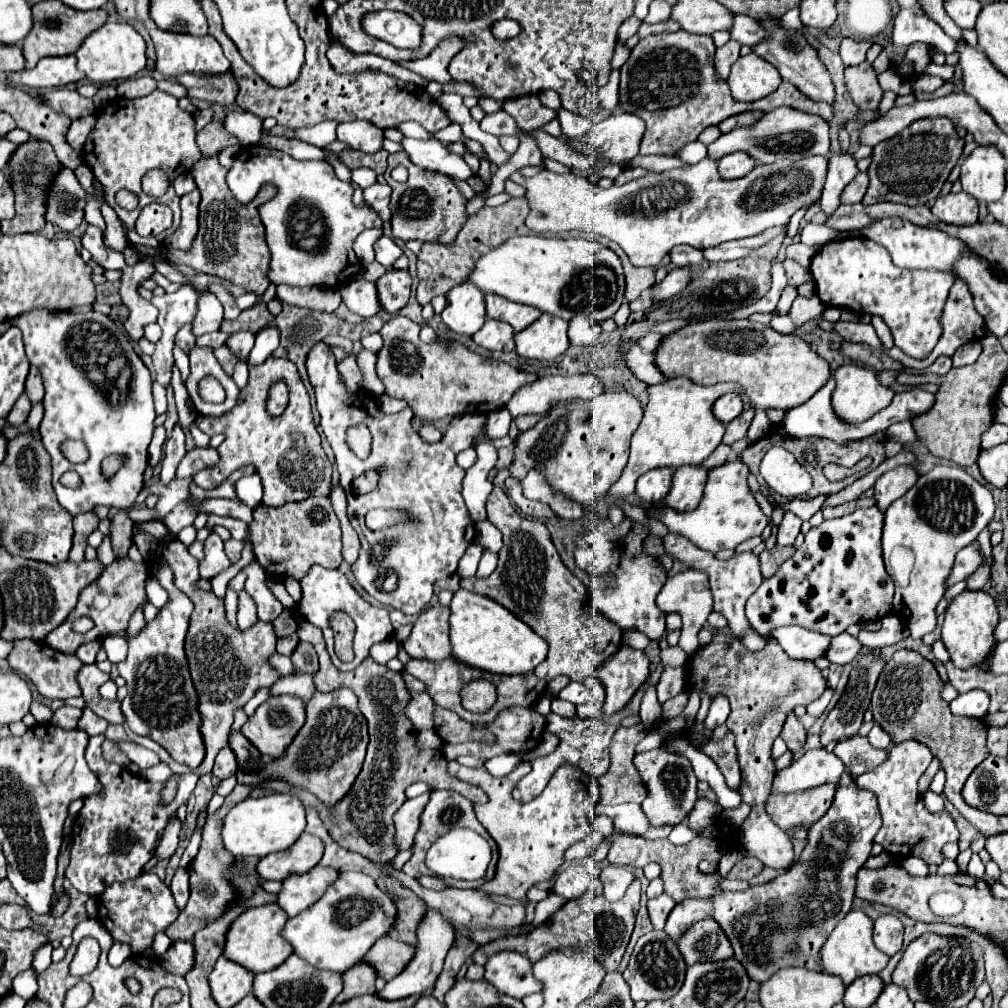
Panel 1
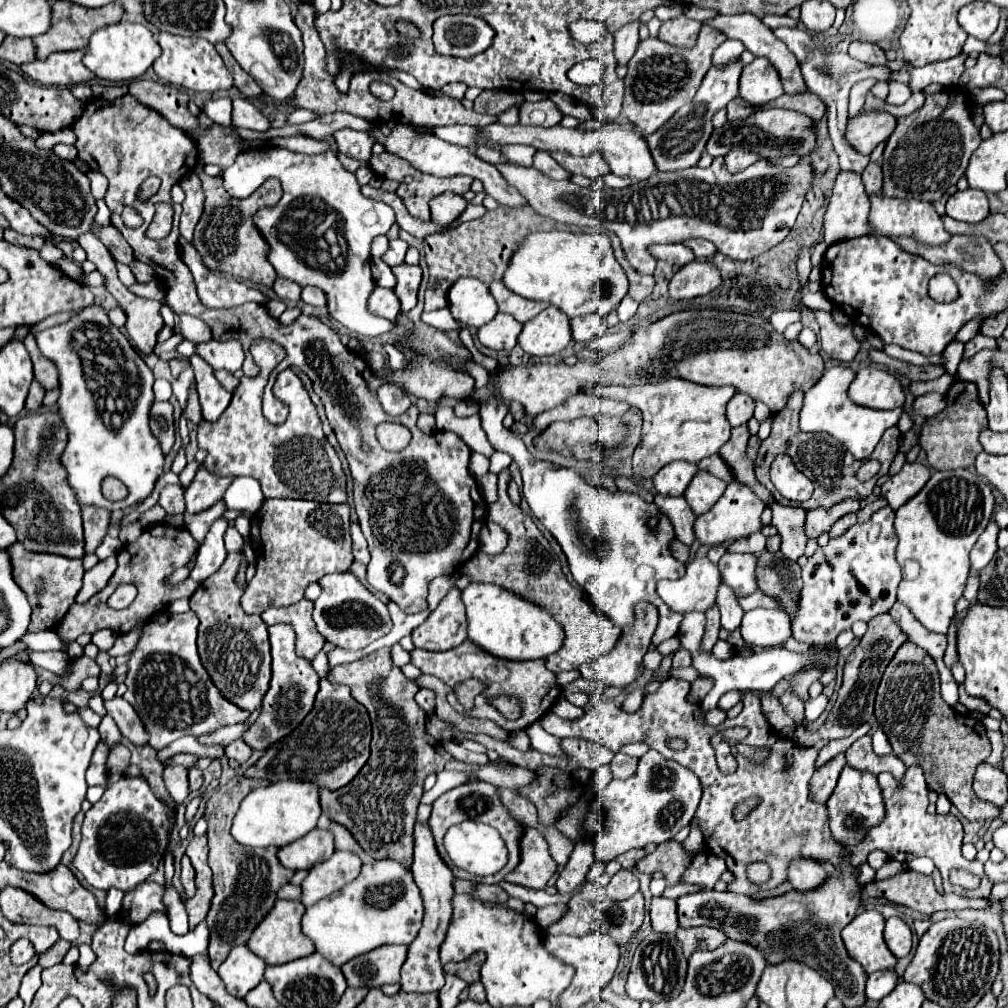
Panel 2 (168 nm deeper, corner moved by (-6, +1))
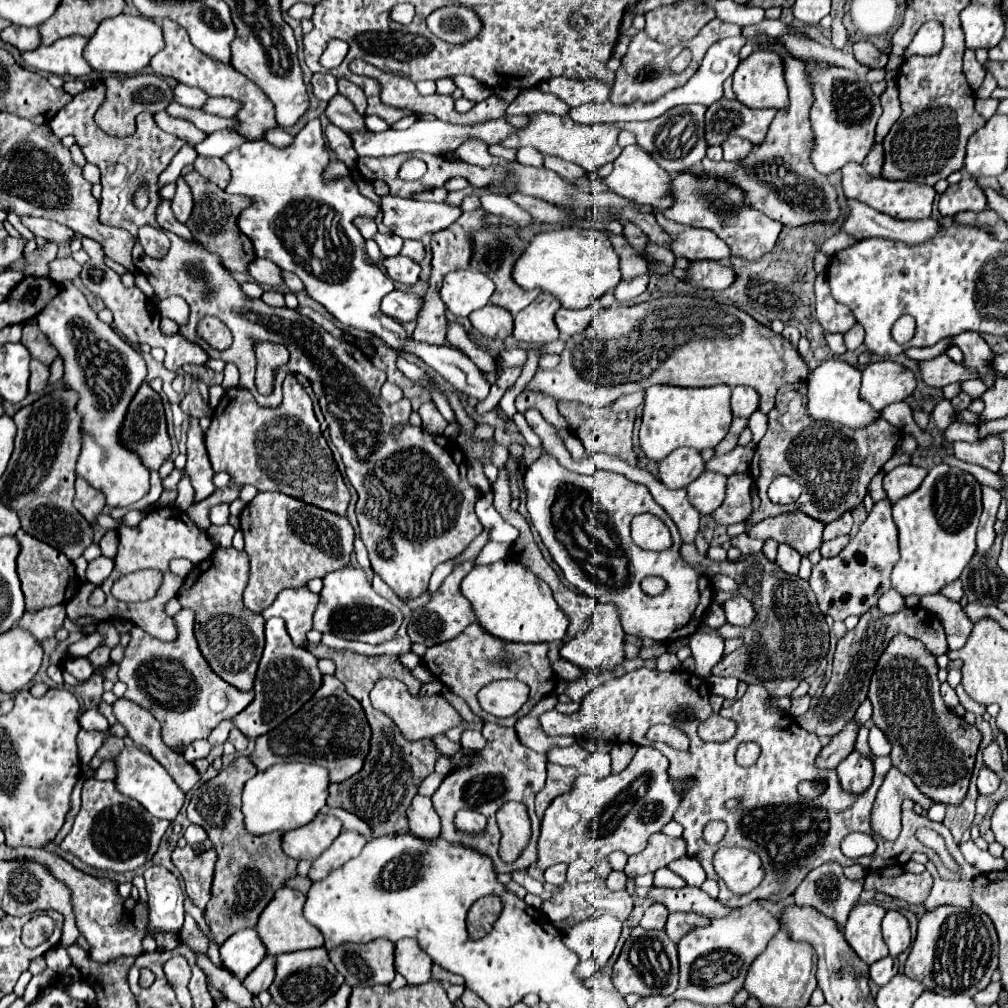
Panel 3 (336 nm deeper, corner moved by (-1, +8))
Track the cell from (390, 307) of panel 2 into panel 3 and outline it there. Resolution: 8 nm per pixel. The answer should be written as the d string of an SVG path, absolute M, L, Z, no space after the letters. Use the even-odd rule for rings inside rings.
M390 291L382 299L382 313L396 319L396 321L412 321L416 319L422 305L422 297L416 293L404 293L404 291Z

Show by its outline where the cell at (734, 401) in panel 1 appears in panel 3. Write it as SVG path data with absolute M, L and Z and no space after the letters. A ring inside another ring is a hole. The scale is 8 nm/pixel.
M734 387L732 397L730 397L730 407L734 417L744 417L748 419L756 409L758 409L758 393L752 387Z

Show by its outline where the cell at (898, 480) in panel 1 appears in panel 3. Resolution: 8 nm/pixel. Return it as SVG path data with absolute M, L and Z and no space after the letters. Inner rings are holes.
M912 463L898 465L890 473L886 473L882 479L882 485L884 485L884 491L888 493L890 503L896 503L900 497L906 497L912 491L916 491L924 481L926 473L928 473L926 469L916 467Z

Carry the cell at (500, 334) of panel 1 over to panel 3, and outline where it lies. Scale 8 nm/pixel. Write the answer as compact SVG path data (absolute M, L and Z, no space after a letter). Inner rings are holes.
M488 305L488 307L482 307L480 311L474 311L470 315L470 323L474 329L478 329L484 337L490 337L490 339L506 339L514 331L512 313L496 305Z

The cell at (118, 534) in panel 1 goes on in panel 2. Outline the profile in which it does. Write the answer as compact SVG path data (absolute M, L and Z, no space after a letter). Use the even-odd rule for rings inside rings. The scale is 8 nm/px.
M158 504L152 507L151 509L144 512L139 517L139 522L144 528L148 528L149 526L155 526L155 524L160 524L166 516L165 510L159 506Z

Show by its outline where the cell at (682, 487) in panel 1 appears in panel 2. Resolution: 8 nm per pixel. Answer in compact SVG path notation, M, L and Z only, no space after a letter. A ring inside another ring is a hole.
M701 472L701 474L697 474L697 478L691 480L691 484L685 492L685 500L689 502L689 506L695 514L703 514L713 508L713 504L717 502L717 498L721 498L725 488L727 488L725 480L715 478L709 472Z

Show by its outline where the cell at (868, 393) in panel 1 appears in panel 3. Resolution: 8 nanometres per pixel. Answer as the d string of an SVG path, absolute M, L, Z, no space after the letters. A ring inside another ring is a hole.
M884 359L866 365L862 371L860 397L880 411L890 403L904 401L914 391L914 387L916 379L912 371L890 359Z

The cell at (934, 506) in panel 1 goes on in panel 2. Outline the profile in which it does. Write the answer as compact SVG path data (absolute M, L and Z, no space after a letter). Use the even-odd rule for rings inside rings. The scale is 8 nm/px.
M957 468L935 472L923 490L897 510L897 562L901 566L905 566L905 560L919 564L915 580L901 580L897 600L903 602L929 632L947 634L955 616L955 604L967 584L969 552L993 516L993 504L993 492L983 478L971 470Z

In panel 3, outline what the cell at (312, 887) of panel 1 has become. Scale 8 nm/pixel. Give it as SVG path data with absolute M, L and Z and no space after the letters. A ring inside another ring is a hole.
M342 831L334 843L312 863L308 879L312 883L328 877L328 873L340 869L344 863L348 863L350 859L358 857L360 851L364 849L366 841L362 835L356 835L354 831Z

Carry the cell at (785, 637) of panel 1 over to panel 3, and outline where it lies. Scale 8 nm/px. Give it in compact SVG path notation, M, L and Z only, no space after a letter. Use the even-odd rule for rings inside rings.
M734 595L732 599L728 599L724 603L724 611L726 611L726 621L738 627L750 627L758 619L758 611L742 595Z

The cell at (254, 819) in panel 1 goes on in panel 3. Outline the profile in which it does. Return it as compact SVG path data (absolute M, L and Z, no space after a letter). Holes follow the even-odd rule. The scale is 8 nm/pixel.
M280 763L266 771L258 771L242 791L242 815L246 831L254 835L266 835L272 831L292 831L310 823L318 811L326 805L328 797L328 773L322 767L310 763Z

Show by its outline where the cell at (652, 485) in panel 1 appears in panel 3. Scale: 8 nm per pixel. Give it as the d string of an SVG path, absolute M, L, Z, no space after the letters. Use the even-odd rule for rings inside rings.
M676 449L672 451L666 459L660 461L658 471L660 471L660 481L668 489L680 489L692 483L702 471L704 471L704 461L696 449Z

